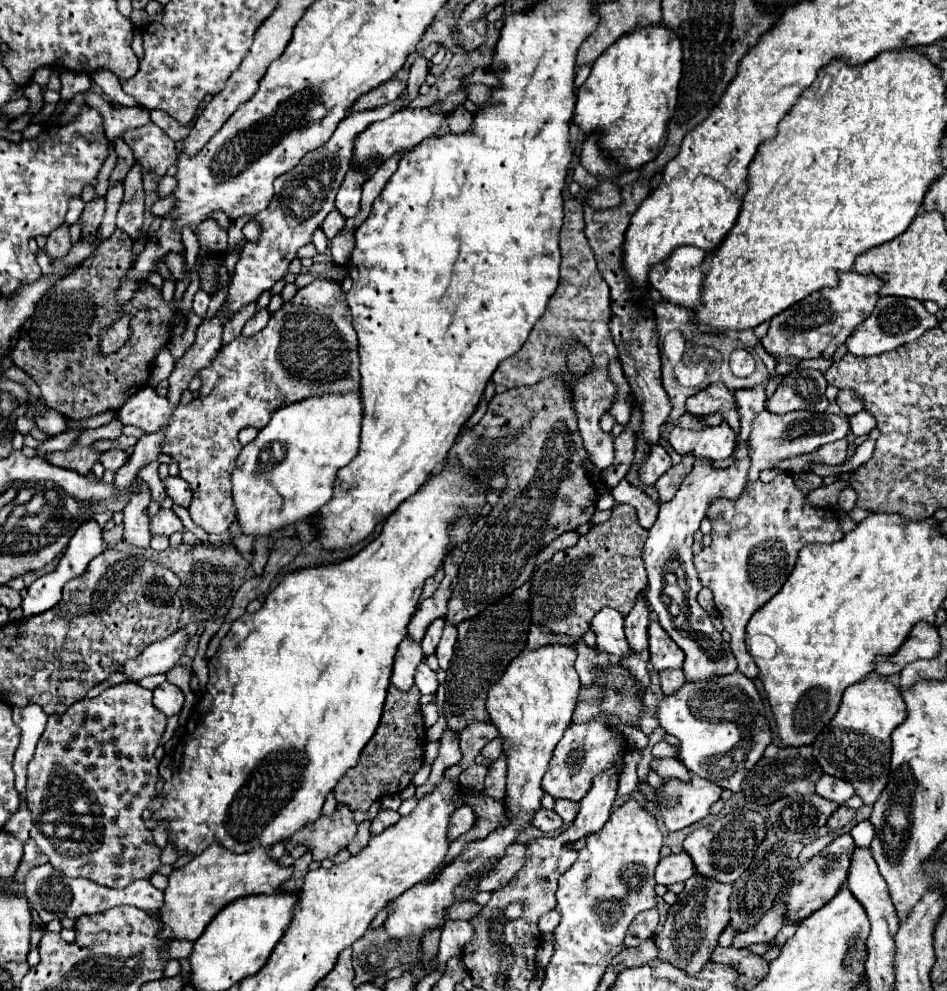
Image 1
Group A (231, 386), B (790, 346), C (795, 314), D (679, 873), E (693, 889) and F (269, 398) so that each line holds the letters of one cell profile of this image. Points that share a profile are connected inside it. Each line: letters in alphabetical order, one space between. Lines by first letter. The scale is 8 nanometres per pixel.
A F
B C
D
E

